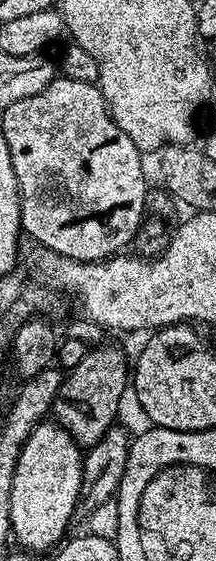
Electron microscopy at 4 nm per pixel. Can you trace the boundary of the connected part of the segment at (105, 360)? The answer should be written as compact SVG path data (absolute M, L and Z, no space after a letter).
M93 347L64 377L64 382L52 402L51 415L55 423L76 439L81 449L92 448L109 428L117 423L120 399L130 388L130 360L120 348Z

